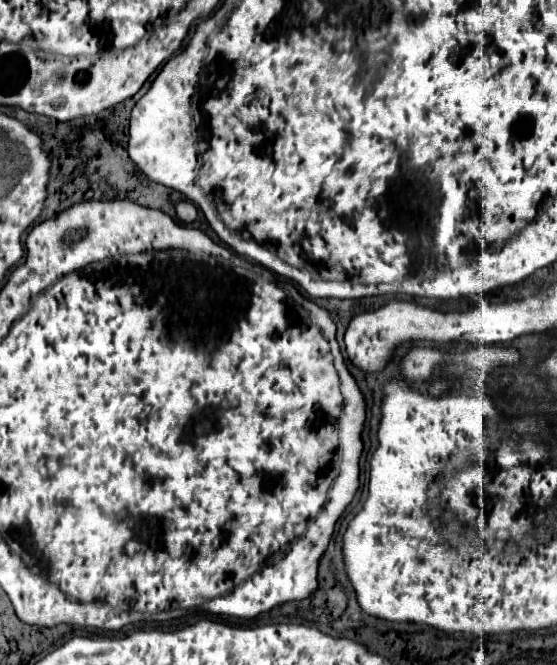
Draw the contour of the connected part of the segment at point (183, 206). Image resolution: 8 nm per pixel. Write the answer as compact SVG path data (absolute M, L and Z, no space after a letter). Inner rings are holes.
M178 202L174 208L176 208L176 216L178 216L182 222L190 224L190 222L196 220L196 206L194 206L194 204L190 204L190 202Z

